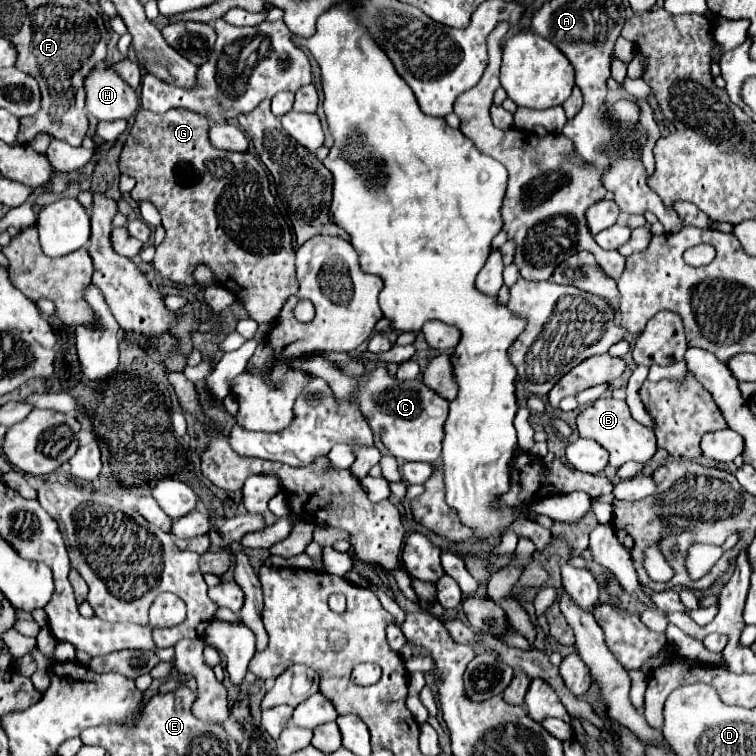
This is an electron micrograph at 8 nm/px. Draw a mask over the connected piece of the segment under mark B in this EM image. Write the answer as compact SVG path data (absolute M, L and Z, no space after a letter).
M612 396L600 398L592 402L588 408L580 412L576 418L578 432L582 438L594 438L598 444L602 444L610 452L610 466L620 468L622 464L634 460L634 462L648 462L656 452L656 436L650 428L644 428L640 422L636 422L630 414L630 408L624 400L616 400Z

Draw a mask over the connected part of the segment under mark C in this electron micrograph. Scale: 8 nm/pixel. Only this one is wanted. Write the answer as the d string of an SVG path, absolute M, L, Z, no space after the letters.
M322 356L296 358L296 362L292 360L290 364L308 370L316 376L322 376L334 388L334 394L338 398L346 398L356 392L362 414L366 416L370 428L382 438L384 446L390 450L392 456L396 456L396 460L434 464L440 458L444 422L448 418L448 402L430 388L426 388L422 378L400 382L394 376L388 376L384 368L376 368L374 372L366 370L360 384L356 384L348 376L342 376L342 372L332 362L322 360Z

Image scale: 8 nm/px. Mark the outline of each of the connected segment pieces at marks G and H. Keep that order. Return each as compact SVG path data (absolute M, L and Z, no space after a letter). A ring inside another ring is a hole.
M140 108L124 142L118 166L122 174L136 180L136 186L130 192L132 200L152 202L162 216L166 238L156 246L152 266L164 278L182 286L190 286L190 270L196 264L208 264L218 284L234 292L248 310L250 318L262 324L274 320L286 300L298 290L292 234L276 206L274 196L270 194L268 172L262 160L254 152L228 152L214 148L208 130L210 120L188 108L172 108L164 114Z
M106 62L84 78L84 90L86 110L98 120L130 118L138 108L136 92Z

